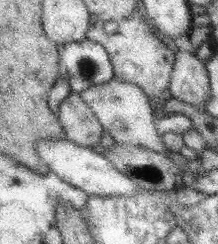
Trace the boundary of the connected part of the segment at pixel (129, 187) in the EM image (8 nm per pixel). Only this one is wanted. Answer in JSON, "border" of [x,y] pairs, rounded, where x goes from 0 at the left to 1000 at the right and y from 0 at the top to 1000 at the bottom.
{"border":[[[303,566],[266,578],[197,570],[170,586],[170,639],[211,668],[220,697],[261,713],[289,746],[376,779],[394,799],[450,807],[596,807],[642,791],[633,766],[578,717],[546,709],[445,611],[335,590]]]}

